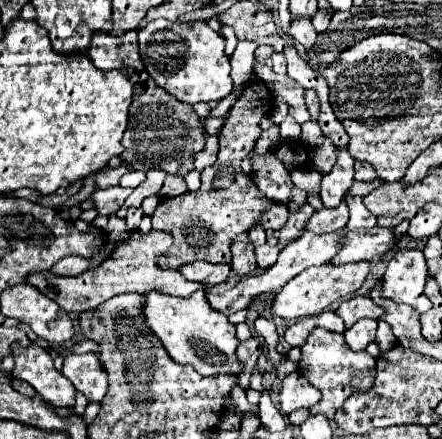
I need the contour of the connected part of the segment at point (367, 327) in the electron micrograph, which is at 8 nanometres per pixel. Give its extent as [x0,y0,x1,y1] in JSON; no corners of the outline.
[345,317,377,351]

